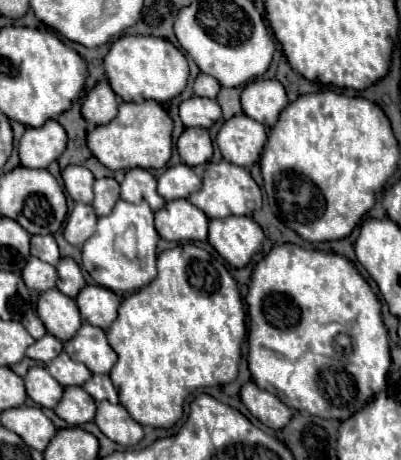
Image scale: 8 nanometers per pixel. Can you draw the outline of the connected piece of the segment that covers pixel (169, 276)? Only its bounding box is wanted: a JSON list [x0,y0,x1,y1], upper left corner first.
[107,244,245,428]

